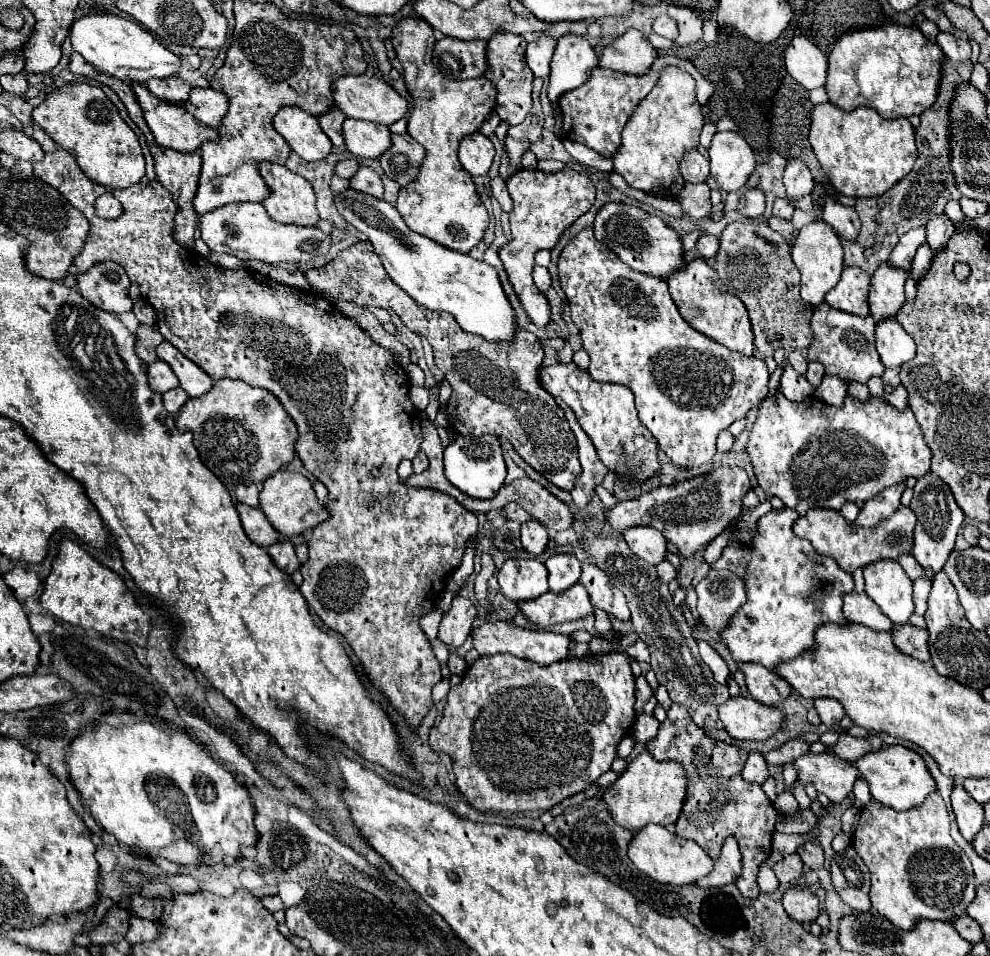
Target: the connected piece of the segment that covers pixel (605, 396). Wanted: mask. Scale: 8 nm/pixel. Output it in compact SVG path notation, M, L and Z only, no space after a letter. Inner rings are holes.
M556 364L540 370L540 386L554 398L564 398L564 402L574 410L574 416L582 430L588 434L600 460L614 474L628 480L646 480L660 472L658 464L658 444L648 428L638 420L634 408L634 396L626 386L596 382L586 370L576 364Z

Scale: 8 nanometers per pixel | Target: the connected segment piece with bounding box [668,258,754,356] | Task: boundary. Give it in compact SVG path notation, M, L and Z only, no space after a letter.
M694 258L682 270L668 276L668 286L682 318L688 320L698 332L744 356L750 356L754 352L754 336L744 304L740 302L740 298L728 294L716 270L710 268L704 258Z

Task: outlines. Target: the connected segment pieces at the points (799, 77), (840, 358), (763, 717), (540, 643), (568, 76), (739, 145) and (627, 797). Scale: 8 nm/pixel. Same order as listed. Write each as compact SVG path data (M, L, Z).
M794 36L788 48L784 50L786 70L792 78L802 84L806 90L824 86L827 75L827 56L804 36Z
M822 302L814 308L812 314L812 332L814 342L808 348L808 360L822 362L826 374L840 376L846 382L862 382L866 384L870 376L882 376L884 364L874 346L874 318L854 316L850 312L842 312L832 308L828 302Z
M738 696L718 708L718 718L734 740L766 740L780 728L784 714L750 696Z
M486 622L484 626L472 631L472 638L473 646L480 656L508 652L512 656L536 662L540 666L552 664L556 660L564 660L568 656L568 646L570 646L570 638L564 634L554 634L544 630L526 630L526 628L514 626L512 622Z
M566 34L558 40L556 52L550 62L550 86L548 98L558 104L564 90L572 90L588 80L590 70L598 64L598 56L584 36Z
M716 132L710 144L710 174L726 192L740 190L754 172L750 144L738 132Z
M644 750L628 764L622 776L610 788L604 790L602 800L608 804L608 810L616 824L636 832L650 822L660 826L674 824L684 804L684 786L686 786L686 776L678 762L674 760L660 762L650 752Z

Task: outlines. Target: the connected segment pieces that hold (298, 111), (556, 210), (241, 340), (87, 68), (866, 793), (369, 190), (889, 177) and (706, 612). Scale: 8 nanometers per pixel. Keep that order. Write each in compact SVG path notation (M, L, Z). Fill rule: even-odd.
M282 106L272 120L274 130L288 142L290 150L308 162L322 160L330 154L332 142L322 132L318 118L298 106Z
M522 168L514 176L510 176L506 180L506 184L508 184L508 192L514 200L514 208L510 212L512 240L506 246L502 246L500 258L502 258L502 264L510 276L510 282L514 286L516 294L520 296L520 302L522 302L524 310L528 312L528 316L532 318L532 322L536 326L546 326L550 322L550 304L532 280L534 254L542 248L548 248L548 250L554 248L556 242L560 240L560 236L564 234L564 230L576 218L580 218L584 212L590 210L590 206L594 204L594 184L590 182L590 178L586 178L584 174L580 174L572 168L564 168L564 170L552 172L552 174L544 174L538 168L534 168L534 170Z
M56 148L54 152L44 152L44 158L40 162L34 162L34 174L38 178L42 178L44 182L48 182L50 186L54 186L90 222L88 238L86 238L80 254L74 258L74 266L80 272L88 272L88 268L92 268L92 264L98 262L98 260L114 260L114 262L122 264L124 270L126 270L126 274L128 274L128 278L130 278L130 282L136 282L140 286L142 299L156 310L156 326L158 326L158 330L162 332L162 336L168 342L172 342L186 358L190 358L194 364L198 364L214 380L222 380L222 378L236 380L238 378L238 380L244 380L250 386L258 386L258 388L270 390L280 400L280 404L284 406L284 410L292 416L292 420L296 422L296 428L298 428L296 452L298 452L300 460L304 462L306 470L310 470L328 488L326 506L332 512L332 518L330 520L326 520L324 524L320 524L320 526L314 528L312 540L308 542L310 558L300 568L300 572L304 576L304 580L300 584L300 592L304 594L308 606L322 618L322 622L326 626L330 626L332 630L344 634L344 638L350 642L350 646L356 652L356 656L360 658L360 662L364 664L364 668L366 668L370 680L374 682L374 686L378 690L382 690L382 694L392 702L392 706L398 712L402 712L406 716L406 720L410 722L410 726L416 730L418 724L422 722L422 718L428 714L428 710L432 706L432 686L442 680L442 676L440 676L440 662L436 660L434 652L432 652L432 646L424 638L424 632L422 632L418 620L420 620L422 614L434 610L434 606L442 598L442 592L444 592L442 578L448 576L452 570L456 570L460 566L462 556L464 556L466 540L470 536L474 536L476 530L478 530L478 518L476 518L476 514L468 512L462 504L458 504L454 498L446 496L444 492L428 490L428 488L426 490L424 488L416 488L414 490L414 488L408 488L408 486L400 484L400 478L396 474L398 464L404 458L412 460L420 452L420 442L422 442L422 434L420 434L420 412L414 408L414 404L412 404L410 396L408 396L410 384L408 384L408 376L406 376L404 368L396 362L396 358L394 358L394 354L390 350L386 350L380 344L376 344L354 320L346 318L338 308L334 308L324 298L318 298L318 296L314 296L308 290L304 290L304 294L302 294L302 290L296 290L296 288L286 286L286 284L280 284L280 282L276 282L272 278L262 276L260 272L252 272L252 270L246 270L246 268L234 268L234 270L220 268L220 266L212 264L208 258L198 256L198 252L188 250L188 248L176 244L174 238L172 238L172 230L174 230L174 202L172 202L170 192L160 182L156 182L156 180L150 182L148 178L142 178L138 184L134 184L130 188L110 190L120 200L120 204L122 204L124 210L122 210L122 214L116 220L104 220L104 218L98 218L96 212L94 212L94 200L104 194L104 186L100 186L100 184L92 182L88 176L84 176L84 172L80 170L80 166L72 158L72 154L64 152L62 148ZM372 468L380 468L382 476L372 478L370 476L370 470Z
M72 52L72 54L70 54L68 70L70 70L72 74L80 74L80 76L88 76L88 78L92 78L92 74L94 74L92 64L84 62L84 58L82 58L78 52Z
M862 778L857 779L854 784L853 790L855 799L854 799L854 806L858 809L862 809L871 799L870 791L868 788L868 784Z
M368 166L358 168L358 172L350 178L350 188L358 190L358 192L364 192L364 194L370 194L374 198L382 198L382 192L384 192L380 176Z
M832 102L812 106L808 140L834 188L854 198L884 194L912 170L918 156L910 120L882 118L868 106L858 106L850 112Z
M714 570L696 586L700 620L714 632L728 624L732 612L746 602L744 580L730 570Z

